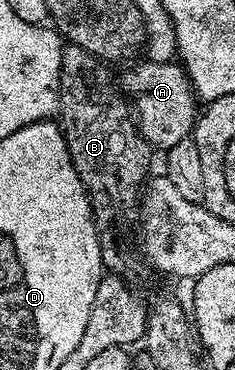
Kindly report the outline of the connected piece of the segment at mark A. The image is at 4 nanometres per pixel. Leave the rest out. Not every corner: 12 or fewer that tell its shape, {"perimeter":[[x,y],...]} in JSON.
{"perimeter":[[176,61],[129,74],[137,129],[150,147],[186,141],[199,99]]}

